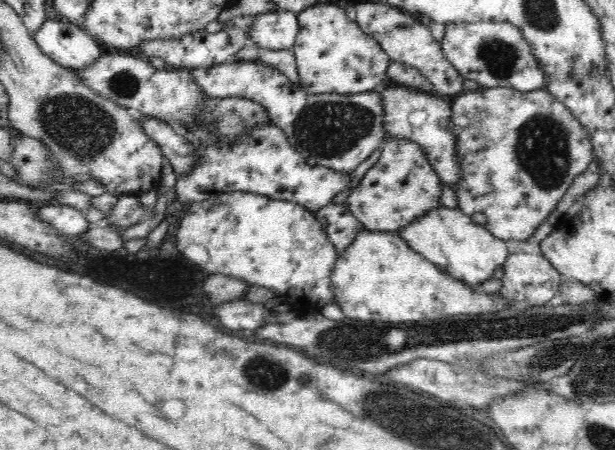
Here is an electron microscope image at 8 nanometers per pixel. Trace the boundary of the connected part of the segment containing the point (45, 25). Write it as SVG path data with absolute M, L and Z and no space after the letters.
M47 19L33 33L42 53L64 68L81 70L105 54L104 46L94 41L81 26Z

